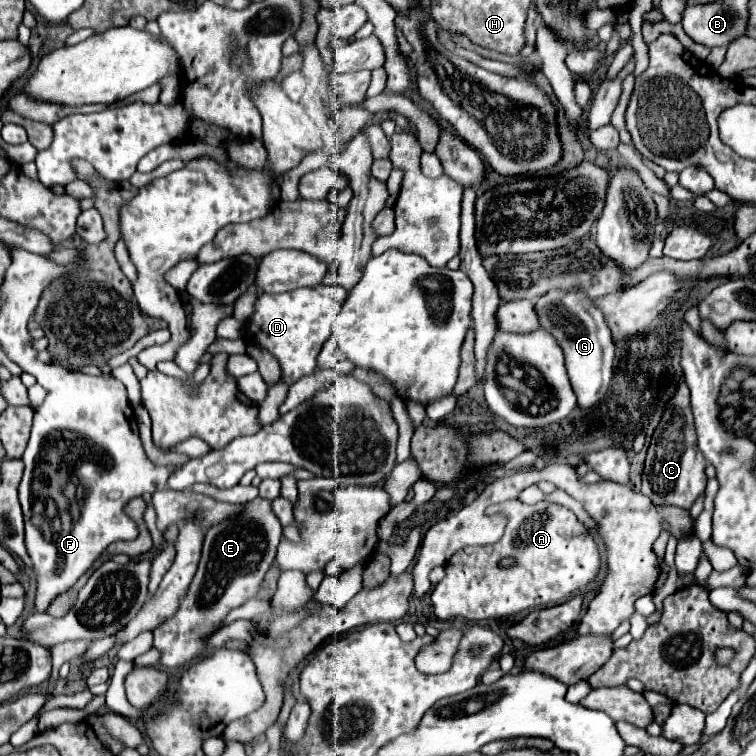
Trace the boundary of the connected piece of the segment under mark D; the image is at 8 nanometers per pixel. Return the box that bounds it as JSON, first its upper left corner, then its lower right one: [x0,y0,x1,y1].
[246,285,346,385]

